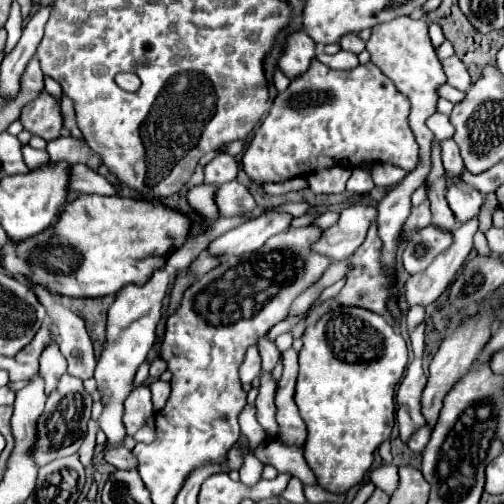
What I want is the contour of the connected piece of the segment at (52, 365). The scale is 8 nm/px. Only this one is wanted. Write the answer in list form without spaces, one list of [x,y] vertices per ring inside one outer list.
[[[56,340],[40,356],[40,376],[44,380],[46,394],[52,394],[52,390],[56,390],[64,372],[66,372],[66,362],[64,362],[64,356],[60,354],[60,350],[58,350],[58,340]]]

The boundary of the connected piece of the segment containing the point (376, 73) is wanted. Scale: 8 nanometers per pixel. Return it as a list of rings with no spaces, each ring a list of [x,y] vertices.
[[[312,60],[308,72],[296,82],[290,82],[288,90],[278,94],[270,114],[262,122],[262,126],[254,132],[254,138],[248,142],[242,158],[242,168],[256,182],[284,182],[288,178],[304,176],[308,172],[330,168],[330,166],[346,166],[354,168],[364,162],[380,164],[388,162],[400,166],[404,170],[414,170],[418,164],[418,146],[414,132],[408,124],[410,102],[386,74],[374,66],[372,62],[360,64],[348,72],[336,72],[324,66],[318,60]]]

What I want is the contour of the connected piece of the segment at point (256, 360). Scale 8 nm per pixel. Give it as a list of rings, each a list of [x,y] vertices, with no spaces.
[[[252,344],[252,346],[246,350],[244,362],[242,362],[242,366],[240,366],[240,382],[242,382],[242,384],[248,384],[248,382],[252,382],[258,374],[260,374],[260,354],[258,354],[258,344]]]

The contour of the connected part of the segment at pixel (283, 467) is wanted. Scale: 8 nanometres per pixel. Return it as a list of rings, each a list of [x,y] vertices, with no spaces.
[[[282,440],[264,442],[256,448],[256,456],[262,464],[272,464],[278,472],[290,472],[292,476],[300,478],[304,484],[316,484],[316,476],[306,464],[304,446],[290,446]]]

